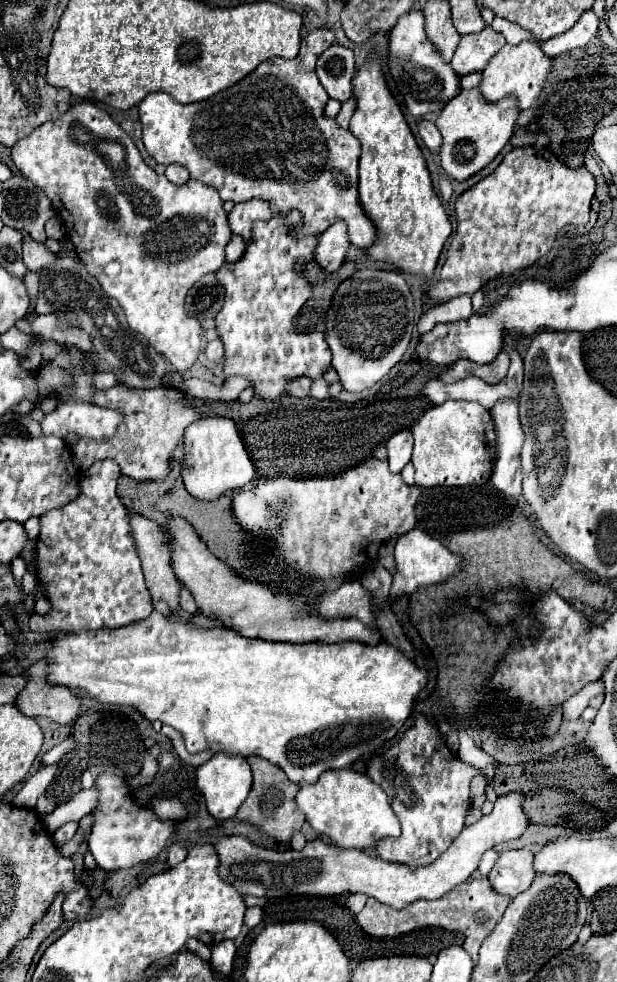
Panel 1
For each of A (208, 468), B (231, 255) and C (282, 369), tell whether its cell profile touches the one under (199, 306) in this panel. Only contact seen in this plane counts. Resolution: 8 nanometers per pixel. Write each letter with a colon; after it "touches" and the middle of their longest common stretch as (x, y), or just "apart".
A: apart
B: apart
C: touches (223, 294)

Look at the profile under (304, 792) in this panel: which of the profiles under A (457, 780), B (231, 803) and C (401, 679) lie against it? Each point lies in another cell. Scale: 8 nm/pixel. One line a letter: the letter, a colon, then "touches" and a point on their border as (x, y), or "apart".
A: touches (390, 807)
B: apart
C: touches (322, 772)

